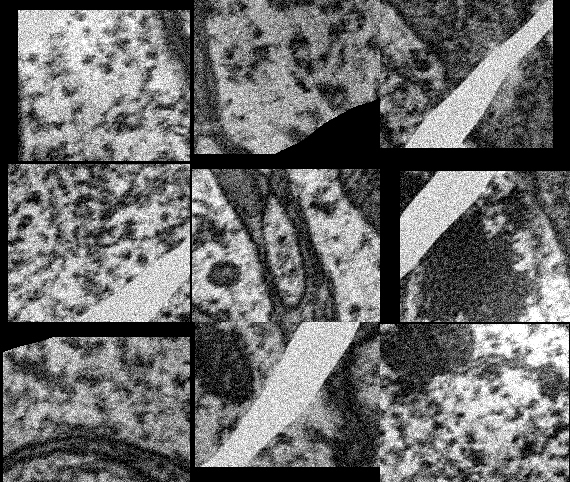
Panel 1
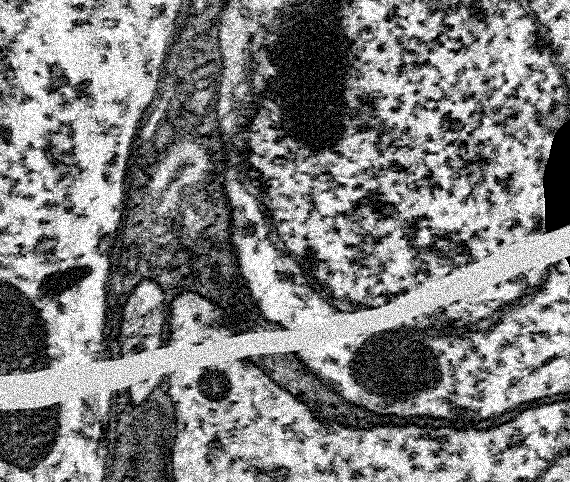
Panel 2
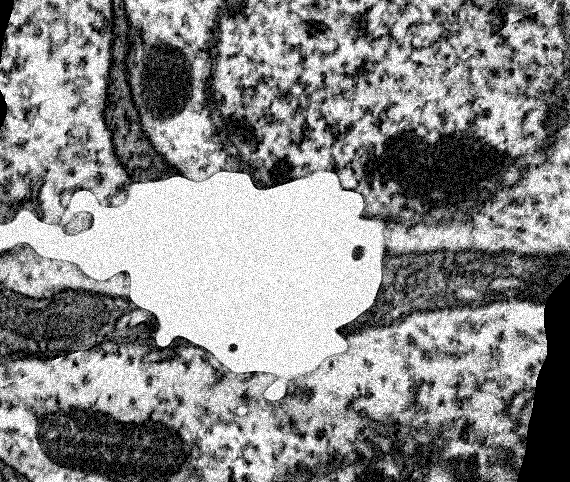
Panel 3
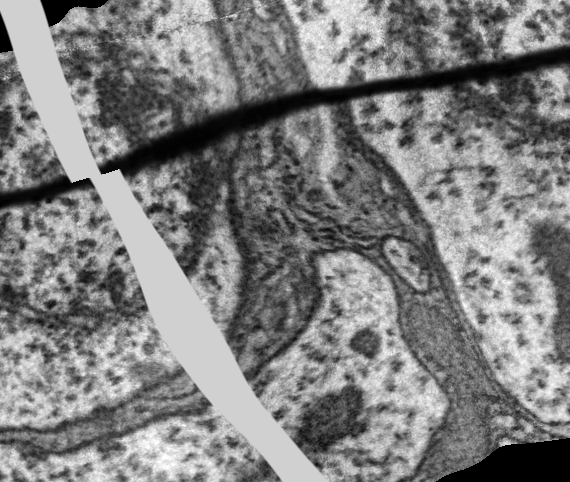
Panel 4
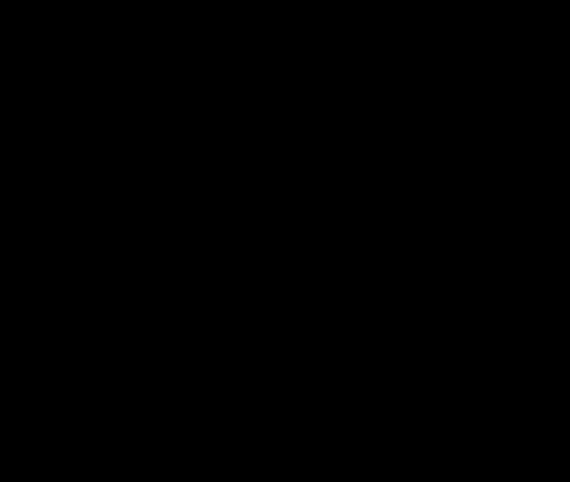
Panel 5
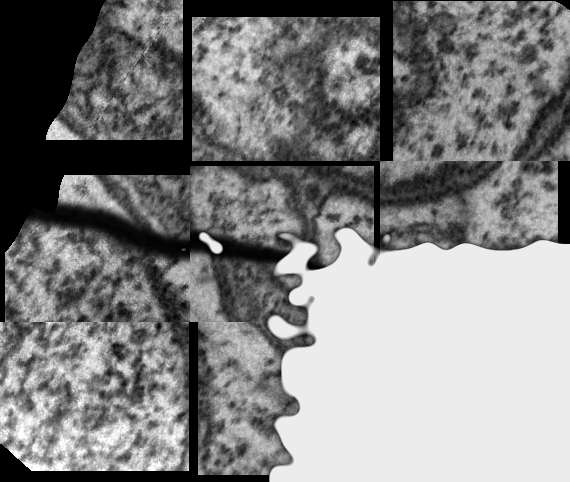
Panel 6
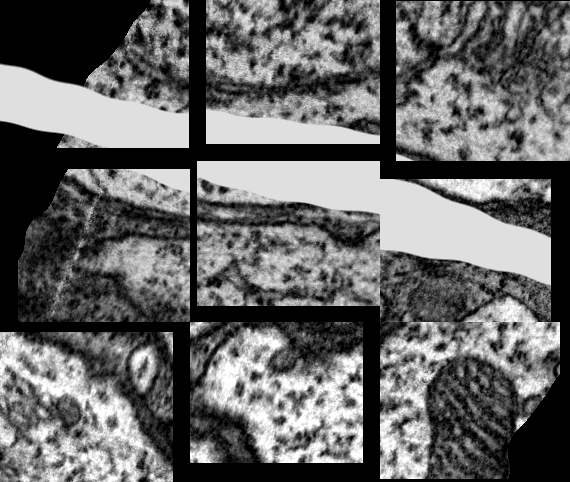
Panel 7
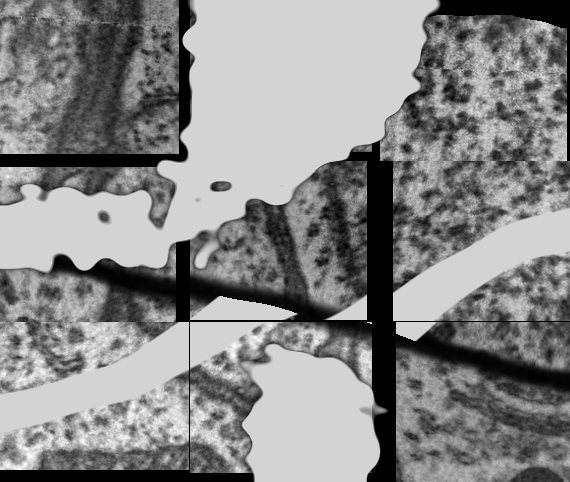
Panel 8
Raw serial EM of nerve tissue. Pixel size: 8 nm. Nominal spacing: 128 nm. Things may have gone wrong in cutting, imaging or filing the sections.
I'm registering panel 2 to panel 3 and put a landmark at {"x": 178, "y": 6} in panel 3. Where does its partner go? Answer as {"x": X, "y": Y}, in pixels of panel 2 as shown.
{"x": 471, "y": 354}

